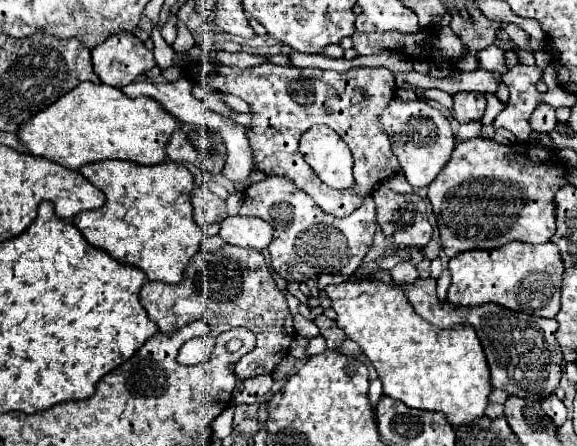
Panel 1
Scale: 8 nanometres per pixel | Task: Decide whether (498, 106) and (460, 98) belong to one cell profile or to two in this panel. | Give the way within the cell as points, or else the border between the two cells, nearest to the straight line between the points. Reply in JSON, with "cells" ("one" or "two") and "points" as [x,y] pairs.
{"cells":"two","points":[[481,122],[487,107],[487,99],[485,97],[485,94]]}

